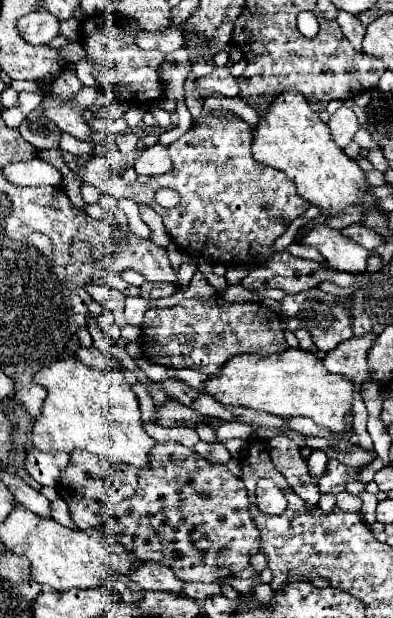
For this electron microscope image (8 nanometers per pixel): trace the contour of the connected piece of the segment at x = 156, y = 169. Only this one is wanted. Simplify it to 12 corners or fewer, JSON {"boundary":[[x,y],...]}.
{"boundary":[[151,145],[135,161],[139,175],[171,171],[167,147]]}

